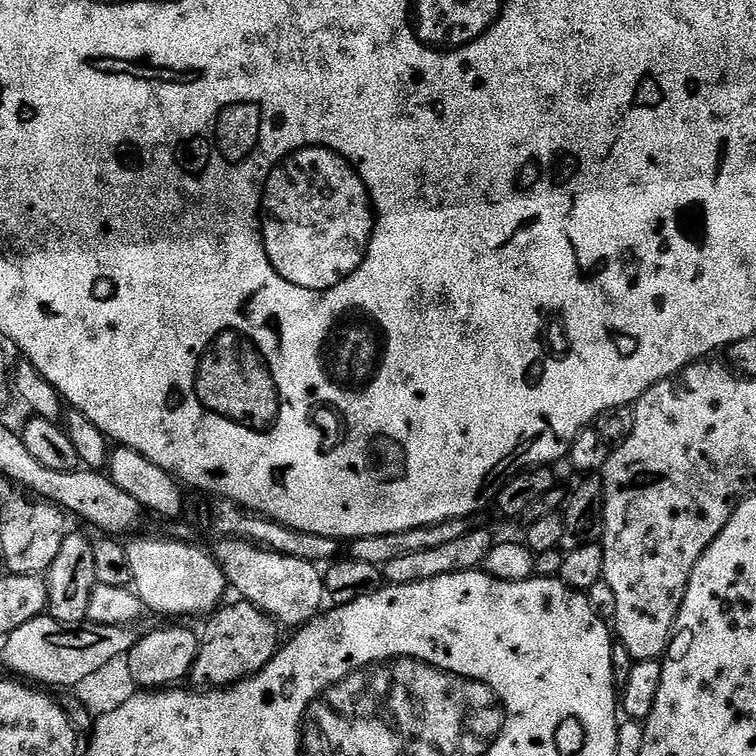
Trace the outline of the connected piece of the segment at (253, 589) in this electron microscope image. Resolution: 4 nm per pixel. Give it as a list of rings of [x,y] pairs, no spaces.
[[[224,538],[219,543],[214,556],[224,569],[224,577],[228,579],[229,585],[240,591],[241,601],[253,604],[258,610],[271,616],[277,625],[285,629],[299,629],[325,607],[324,577],[317,565],[302,562],[302,558],[290,558],[286,554],[270,552],[247,540]]]

